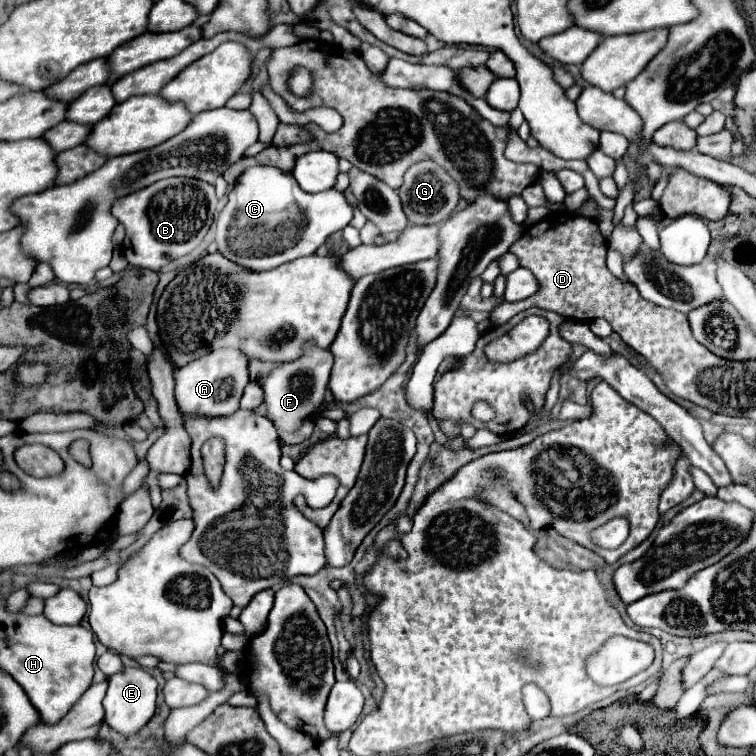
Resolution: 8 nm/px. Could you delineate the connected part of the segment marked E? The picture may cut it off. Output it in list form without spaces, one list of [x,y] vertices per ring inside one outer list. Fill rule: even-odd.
[[[122,668],[108,678],[108,692],[104,698],[104,722],[120,734],[136,734],[152,716],[156,706],[156,680],[144,668]]]

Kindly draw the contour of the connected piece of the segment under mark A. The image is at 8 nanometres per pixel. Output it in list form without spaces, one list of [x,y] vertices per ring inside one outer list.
[[[232,348],[212,350],[210,354],[194,360],[192,364],[178,368],[174,372],[176,404],[182,416],[228,416],[234,414],[240,406],[244,386],[248,378],[248,358]]]

